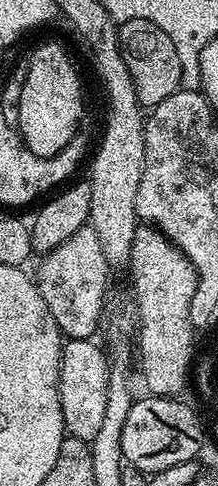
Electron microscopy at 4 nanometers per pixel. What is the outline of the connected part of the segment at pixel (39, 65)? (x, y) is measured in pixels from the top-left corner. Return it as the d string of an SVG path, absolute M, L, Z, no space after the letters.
M42 44L28 56L27 76L20 95L18 135L37 156L55 156L80 130L82 84L70 56L58 44Z

